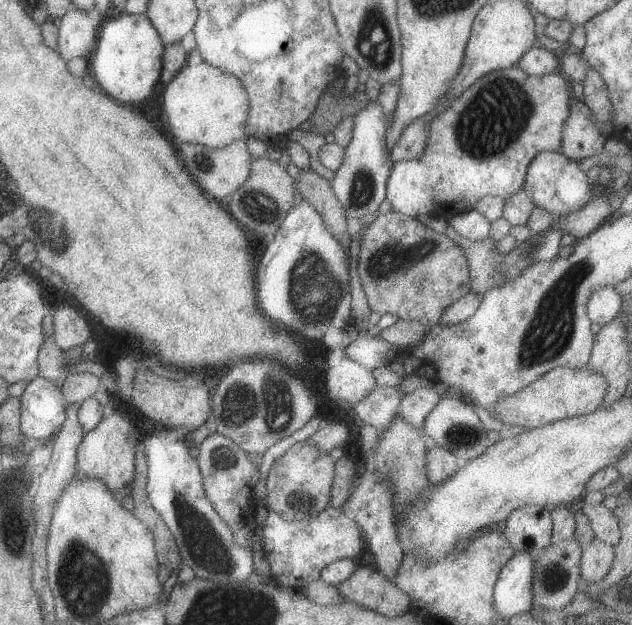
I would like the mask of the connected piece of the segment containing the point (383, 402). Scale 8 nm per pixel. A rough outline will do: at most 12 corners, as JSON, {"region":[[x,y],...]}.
{"region":[[377,385],[352,407],[382,432],[392,424],[400,388]]}

